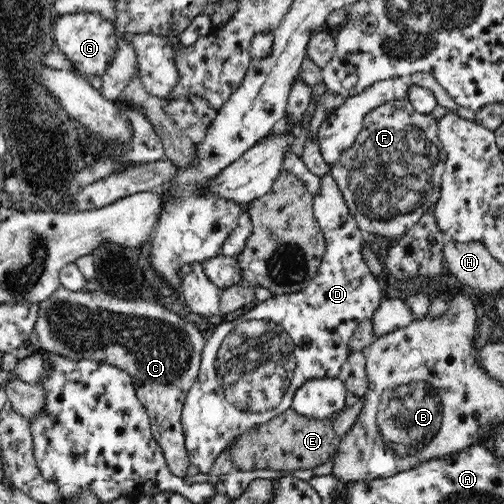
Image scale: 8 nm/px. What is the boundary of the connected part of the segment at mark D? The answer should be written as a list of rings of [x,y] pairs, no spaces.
[[[331,176],[322,178],[322,190],[320,190],[320,194],[314,196],[314,216],[324,235],[326,246],[317,274],[308,283],[308,286],[305,286],[304,290],[296,291],[294,294],[273,296],[264,302],[260,302],[246,314],[242,315],[240,318],[236,318],[234,321],[223,321],[214,329],[212,336],[205,340],[205,345],[201,354],[199,377],[196,382],[192,383],[190,390],[187,392],[180,419],[187,455],[189,456],[190,463],[192,462],[192,464],[195,464],[196,468],[200,470],[200,474],[210,474],[216,457],[224,449],[232,446],[234,440],[236,440],[237,436],[240,436],[244,430],[252,428],[257,424],[262,424],[274,418],[274,416],[280,414],[283,410],[290,408],[293,403],[294,393],[304,382],[313,378],[336,378],[338,374],[340,374],[343,364],[348,361],[348,358],[351,356],[350,342],[352,336],[354,336],[356,332],[357,326],[364,319],[372,317],[376,308],[378,308],[384,300],[382,296],[383,280],[369,269],[363,257],[362,248],[366,243],[366,235],[362,232],[358,223],[356,223],[355,218],[352,217],[352,213],[350,213],[350,209],[347,207],[342,191]]]

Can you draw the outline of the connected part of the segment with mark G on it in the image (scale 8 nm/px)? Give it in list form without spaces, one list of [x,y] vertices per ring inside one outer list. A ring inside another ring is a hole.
[[[83,10],[74,14],[57,16],[53,28],[55,52],[68,59],[74,73],[85,78],[89,83],[92,78],[104,76],[104,72],[111,66],[119,48],[114,23],[110,23],[100,14]]]

